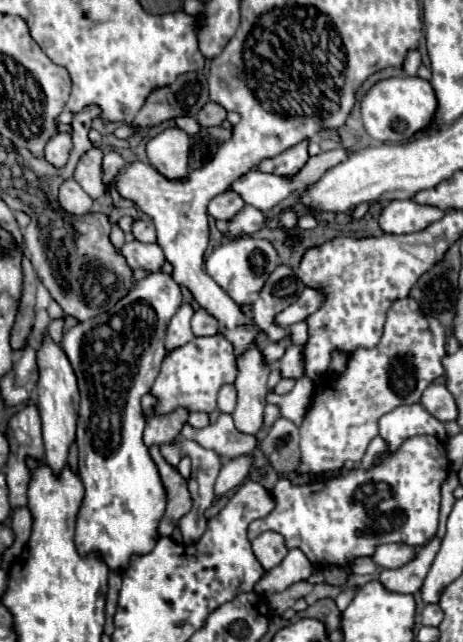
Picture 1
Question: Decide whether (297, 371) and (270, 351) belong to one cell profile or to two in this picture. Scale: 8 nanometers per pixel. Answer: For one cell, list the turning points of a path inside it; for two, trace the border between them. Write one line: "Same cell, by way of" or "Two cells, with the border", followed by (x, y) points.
Two cells, with the border (276, 366), (278, 362), (281, 360), (281, 357), (283, 357), (283, 355), (285, 354), (289, 342)

